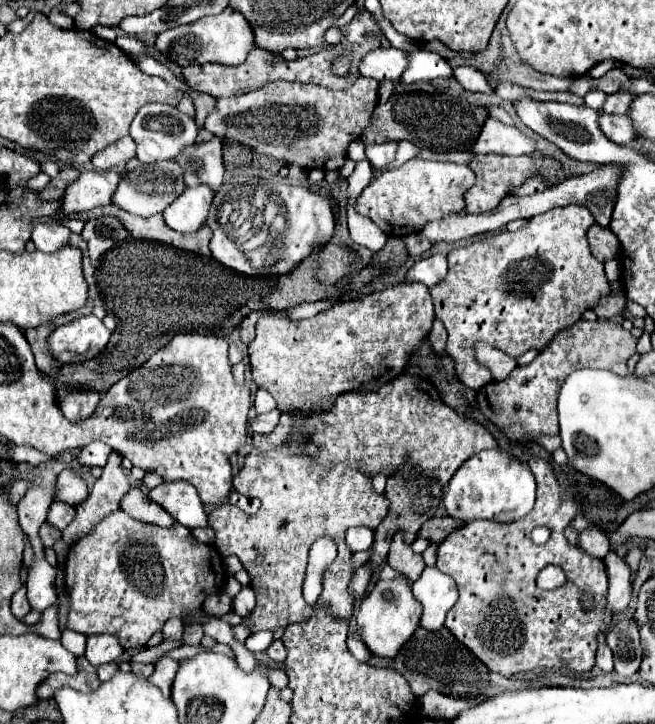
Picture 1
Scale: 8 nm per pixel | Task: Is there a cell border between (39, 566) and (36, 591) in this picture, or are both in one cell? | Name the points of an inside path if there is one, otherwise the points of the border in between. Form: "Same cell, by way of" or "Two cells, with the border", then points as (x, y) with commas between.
Same cell, by way of (39, 579)

